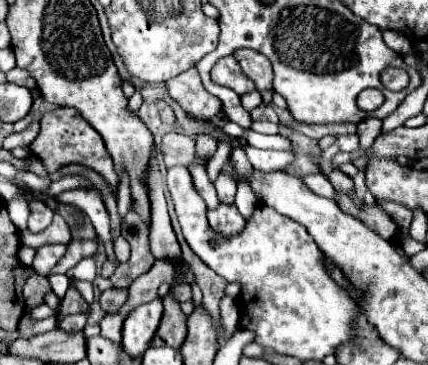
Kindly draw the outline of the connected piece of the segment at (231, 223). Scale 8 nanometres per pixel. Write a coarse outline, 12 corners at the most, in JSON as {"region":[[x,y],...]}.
{"region":[[220,204],[208,210],[210,228],[236,236],[246,226],[238,208]]}

